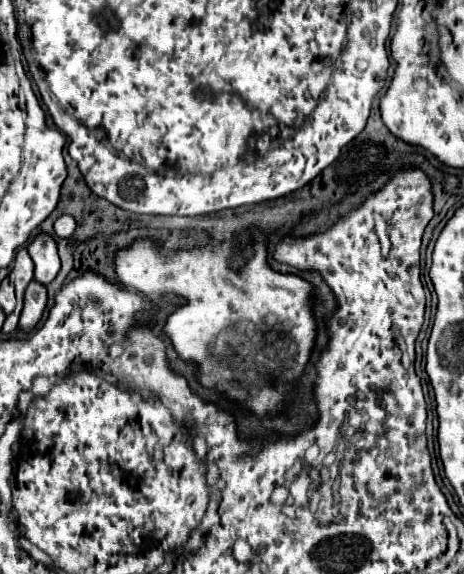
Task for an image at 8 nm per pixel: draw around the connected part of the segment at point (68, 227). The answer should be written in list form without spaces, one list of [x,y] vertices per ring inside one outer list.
[[[60,215],[56,221],[54,221],[54,233],[58,237],[70,237],[74,233],[74,217],[72,215]]]

